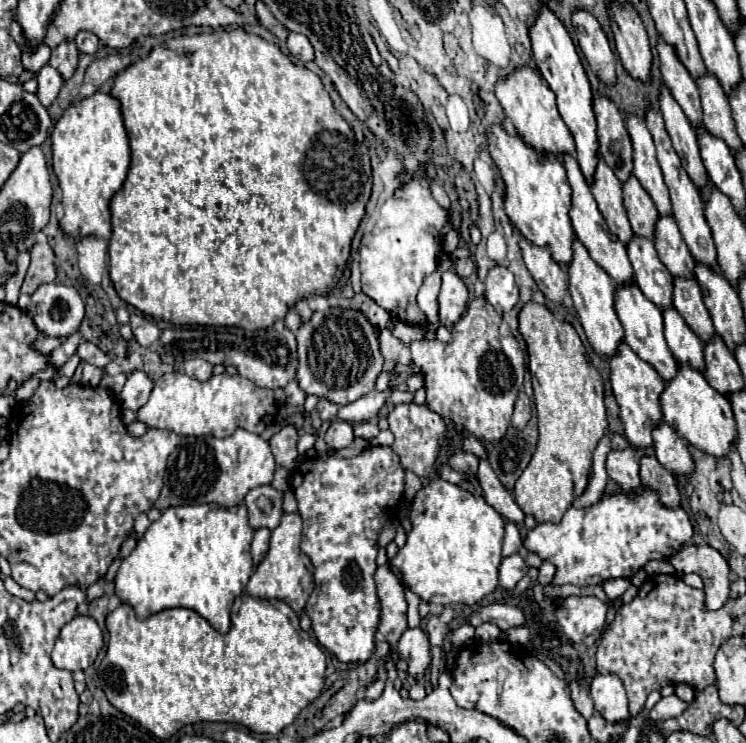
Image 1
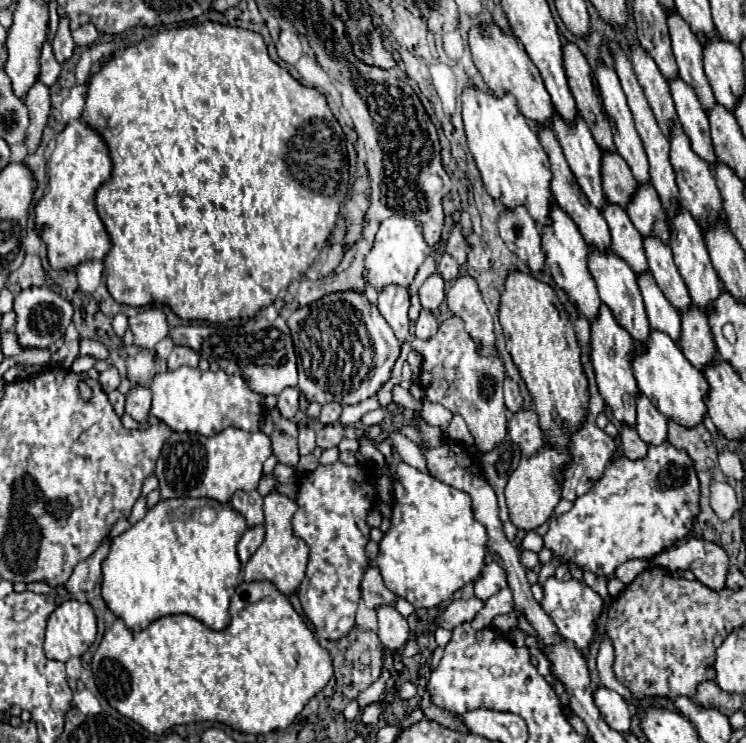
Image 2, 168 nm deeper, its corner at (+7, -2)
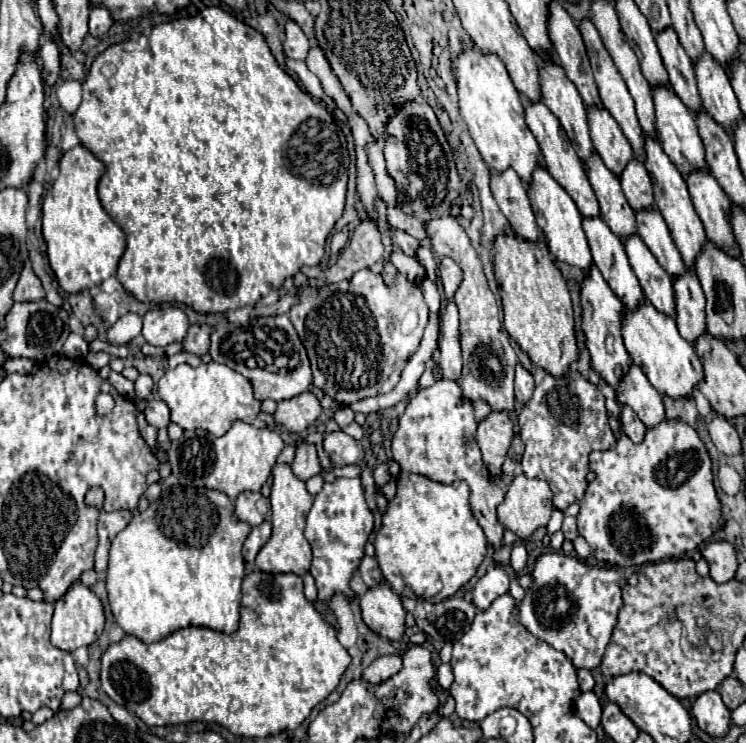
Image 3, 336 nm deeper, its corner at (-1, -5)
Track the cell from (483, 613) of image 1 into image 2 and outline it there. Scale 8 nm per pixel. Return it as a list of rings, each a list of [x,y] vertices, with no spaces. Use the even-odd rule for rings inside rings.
[[[476,597],[472,599],[458,599],[454,601],[446,611],[436,615],[436,625],[444,627],[444,629],[454,629],[466,621],[472,621],[480,611],[482,611],[484,603]]]

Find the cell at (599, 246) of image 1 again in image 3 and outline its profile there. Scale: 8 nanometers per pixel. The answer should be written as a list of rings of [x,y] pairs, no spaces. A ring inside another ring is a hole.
[[[528,102],[526,104],[526,124],[532,130],[532,134],[538,140],[538,146],[544,154],[544,162],[548,172],[554,176],[554,180],[572,196],[582,216],[600,216],[600,208],[596,208],[596,196],[592,196],[592,186],[588,184],[588,178],[584,176],[584,166],[578,154],[574,152],[564,128],[560,126],[560,120],[550,112],[550,108],[542,102]]]

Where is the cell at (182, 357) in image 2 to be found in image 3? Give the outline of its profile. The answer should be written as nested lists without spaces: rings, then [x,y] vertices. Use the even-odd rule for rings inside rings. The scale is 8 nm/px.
[[[192,324],[188,330],[188,336],[184,338],[184,350],[202,356],[210,348],[210,334],[214,332],[214,326],[210,324]]]

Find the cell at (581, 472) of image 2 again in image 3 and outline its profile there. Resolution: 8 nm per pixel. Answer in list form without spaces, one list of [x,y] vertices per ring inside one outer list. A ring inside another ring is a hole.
[[[570,370],[562,378],[554,378],[552,374],[546,374],[542,382],[534,388],[534,396],[524,404],[524,412],[520,412],[518,416],[518,424],[520,424],[520,436],[526,444],[526,450],[522,456],[522,472],[528,478],[544,478],[550,484],[550,490],[554,494],[552,506],[558,510],[564,510],[572,502],[582,500],[588,486],[586,482],[588,452],[612,448],[612,444],[616,442],[614,432],[608,426],[602,392],[590,380],[586,380],[578,370]]]

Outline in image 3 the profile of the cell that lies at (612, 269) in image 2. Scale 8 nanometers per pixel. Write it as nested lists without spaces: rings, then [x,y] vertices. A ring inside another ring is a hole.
[[[600,216],[582,218],[582,228],[584,228],[584,234],[586,234],[590,250],[592,250],[592,260],[600,268],[604,280],[610,284],[610,288],[616,292],[616,296],[622,300],[622,304],[626,308],[636,308],[636,304],[640,304],[640,300],[644,300],[644,292],[636,280],[636,274],[632,272],[632,268],[628,264],[628,256],[624,252],[622,240],[608,228],[608,224]]]

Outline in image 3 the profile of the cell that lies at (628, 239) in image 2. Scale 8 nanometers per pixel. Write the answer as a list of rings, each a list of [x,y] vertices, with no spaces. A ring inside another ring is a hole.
[[[594,152],[586,162],[586,176],[600,204],[602,220],[616,232],[620,238],[636,232],[636,216],[630,208],[628,200],[624,200],[624,192],[620,192],[620,180],[604,166],[602,158]]]

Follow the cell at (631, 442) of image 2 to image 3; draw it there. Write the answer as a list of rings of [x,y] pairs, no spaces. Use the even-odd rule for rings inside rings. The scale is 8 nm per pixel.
[[[622,406],[622,414],[620,414],[620,424],[622,424],[622,430],[636,442],[640,442],[644,438],[644,432],[646,432],[646,426],[644,422],[636,416],[636,412],[628,406]]]

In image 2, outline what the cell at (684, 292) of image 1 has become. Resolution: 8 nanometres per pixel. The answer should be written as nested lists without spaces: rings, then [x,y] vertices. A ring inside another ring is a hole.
[[[646,237],[644,239],[644,251],[648,257],[648,265],[650,265],[650,273],[654,275],[656,285],[662,289],[662,293],[666,295],[666,299],[680,311],[688,311],[692,305],[688,287],[672,259],[672,251],[670,247],[666,247],[660,239],[656,237]]]

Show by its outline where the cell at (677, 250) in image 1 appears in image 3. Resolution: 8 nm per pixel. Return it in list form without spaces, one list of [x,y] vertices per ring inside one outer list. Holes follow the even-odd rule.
[[[632,158],[618,178],[622,184],[624,196],[634,210],[652,208],[652,204],[654,204],[652,180],[650,180],[650,176],[648,176],[648,172],[640,160]]]

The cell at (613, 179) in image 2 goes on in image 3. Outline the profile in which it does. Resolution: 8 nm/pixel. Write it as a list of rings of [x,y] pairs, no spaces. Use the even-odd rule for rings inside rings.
[[[586,106],[586,112],[594,150],[614,174],[620,174],[620,168],[624,168],[624,164],[628,164],[632,158],[632,146],[628,138],[606,108]]]

